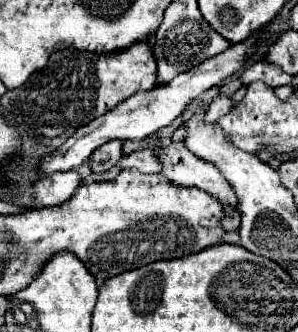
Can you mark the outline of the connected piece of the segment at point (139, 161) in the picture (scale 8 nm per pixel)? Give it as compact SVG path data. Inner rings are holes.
M155 149L135 151L135 153L131 153L119 161L119 169L131 169L131 167L135 167L143 173L159 173L161 171L161 163L157 159Z

